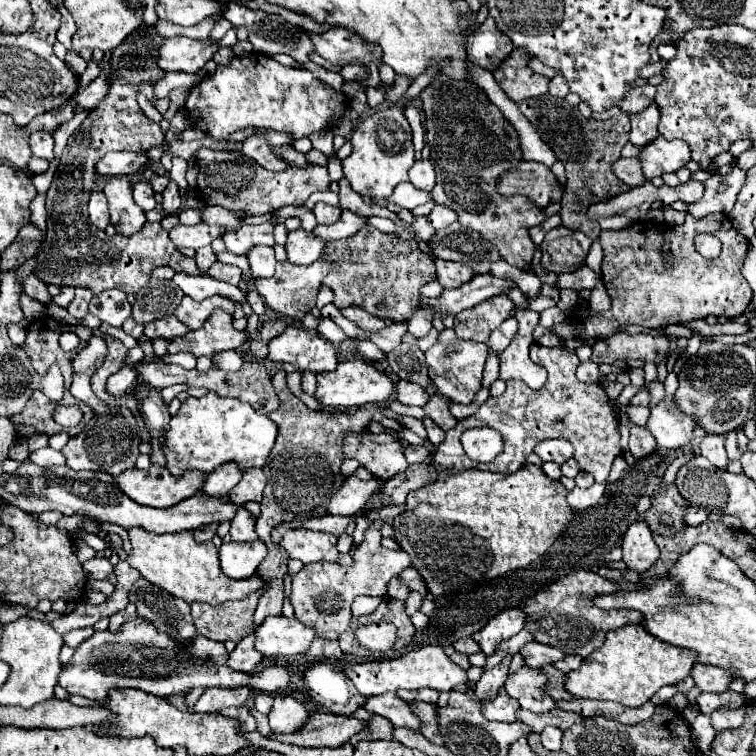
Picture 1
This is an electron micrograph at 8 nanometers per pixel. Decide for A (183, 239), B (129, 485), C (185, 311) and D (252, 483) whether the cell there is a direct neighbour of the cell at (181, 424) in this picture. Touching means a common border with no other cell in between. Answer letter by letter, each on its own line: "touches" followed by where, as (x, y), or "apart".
A: apart
B: touches (184, 472)
C: apart
D: touches (252, 469)

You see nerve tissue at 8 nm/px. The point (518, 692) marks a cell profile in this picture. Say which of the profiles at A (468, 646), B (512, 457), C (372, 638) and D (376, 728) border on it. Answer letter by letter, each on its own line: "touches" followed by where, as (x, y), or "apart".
A: apart
B: apart
C: apart
D: apart

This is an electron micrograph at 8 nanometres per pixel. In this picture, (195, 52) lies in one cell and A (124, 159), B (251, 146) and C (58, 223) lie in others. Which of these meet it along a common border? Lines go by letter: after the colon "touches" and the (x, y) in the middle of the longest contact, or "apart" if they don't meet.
A: apart
B: apart
C: touches (158, 56)

